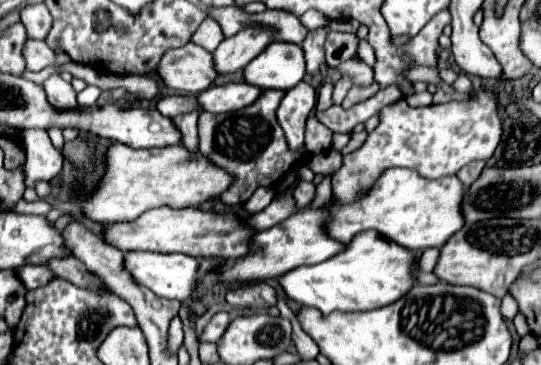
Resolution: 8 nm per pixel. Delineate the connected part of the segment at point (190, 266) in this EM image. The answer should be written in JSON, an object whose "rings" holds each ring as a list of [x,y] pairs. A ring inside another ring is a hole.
{"rings":[[[129,251],[125,253],[125,271],[129,273],[129,277],[141,285],[151,289],[155,295],[165,297],[165,299],[177,299],[177,301],[185,301],[191,297],[191,293],[195,291],[195,275],[197,275],[197,259],[191,255],[181,255],[181,253],[171,253],[171,255],[163,255],[163,253],[151,253],[151,251]]]}

